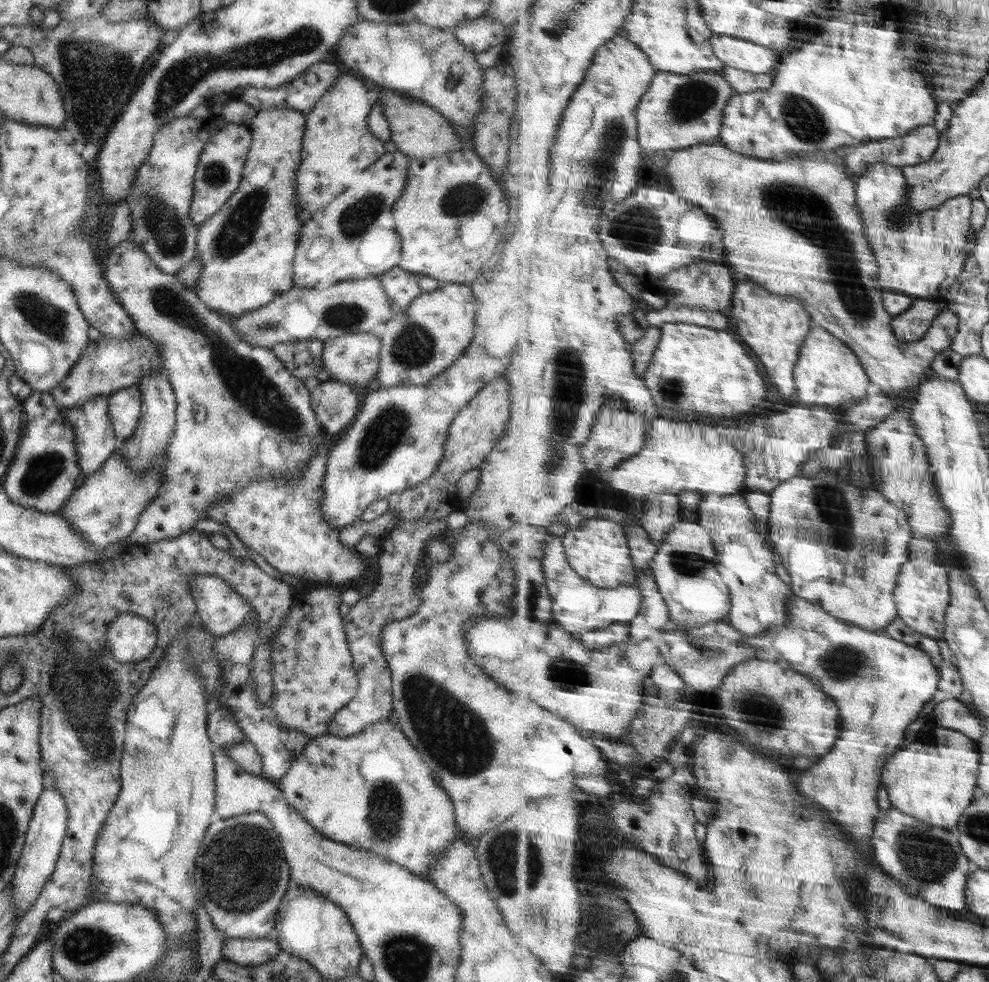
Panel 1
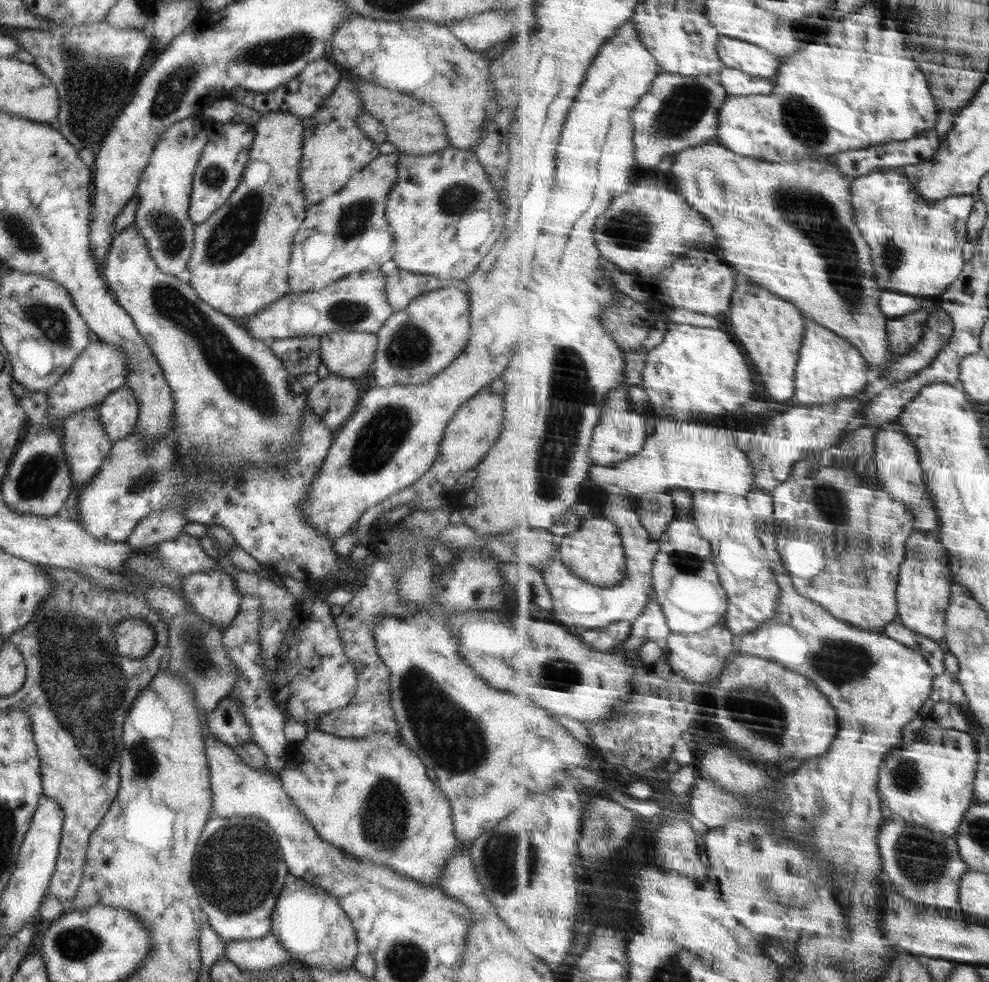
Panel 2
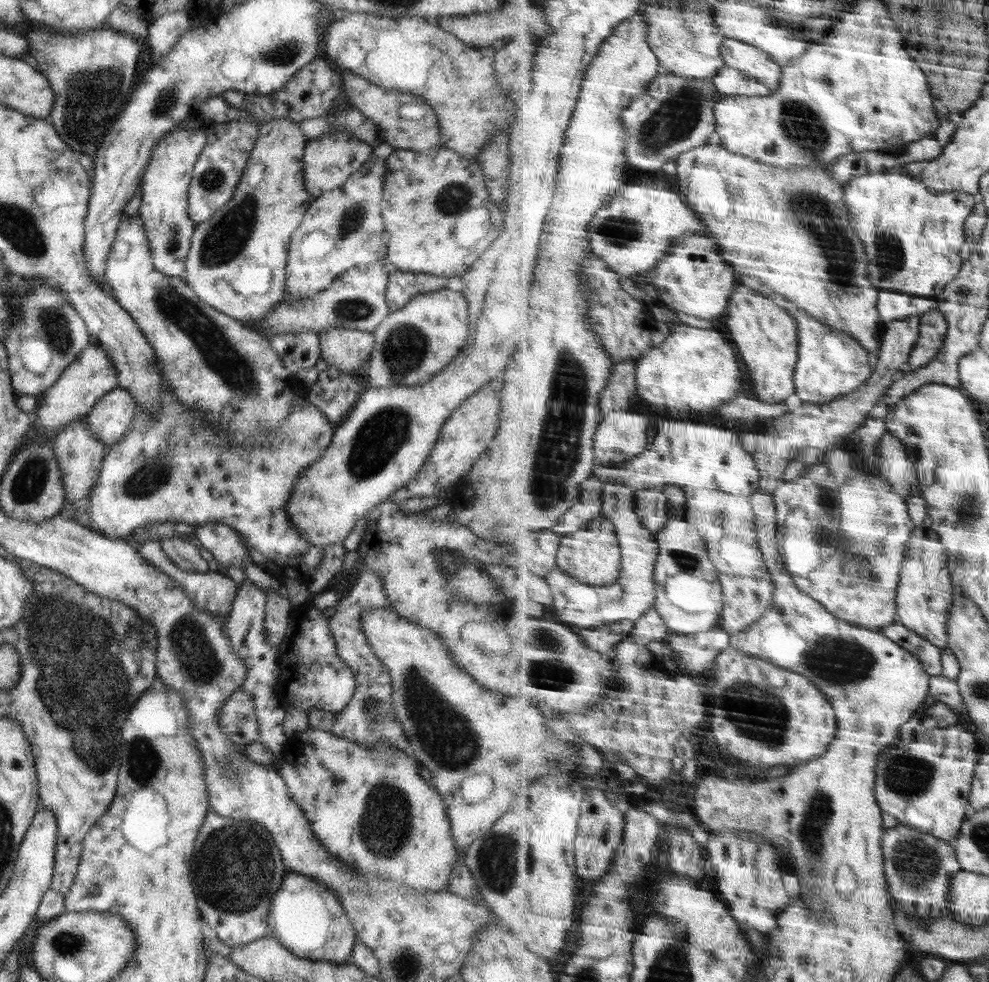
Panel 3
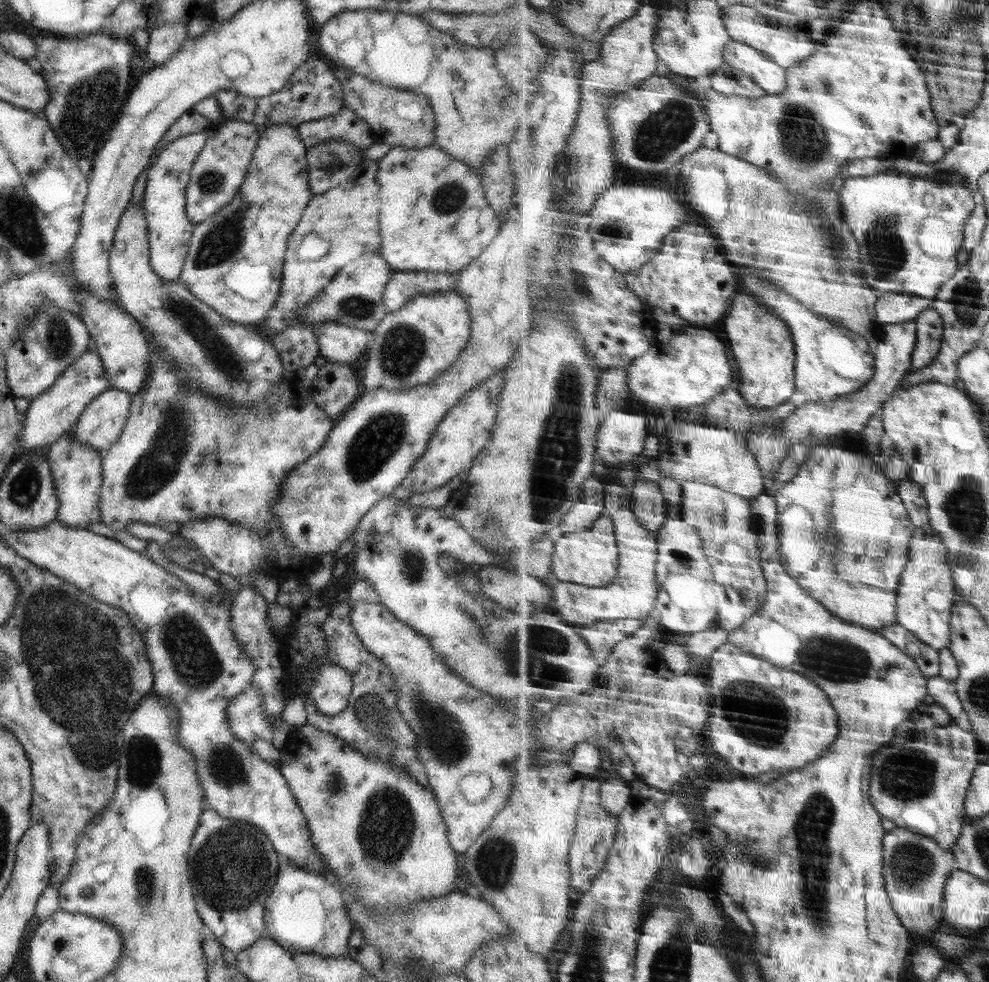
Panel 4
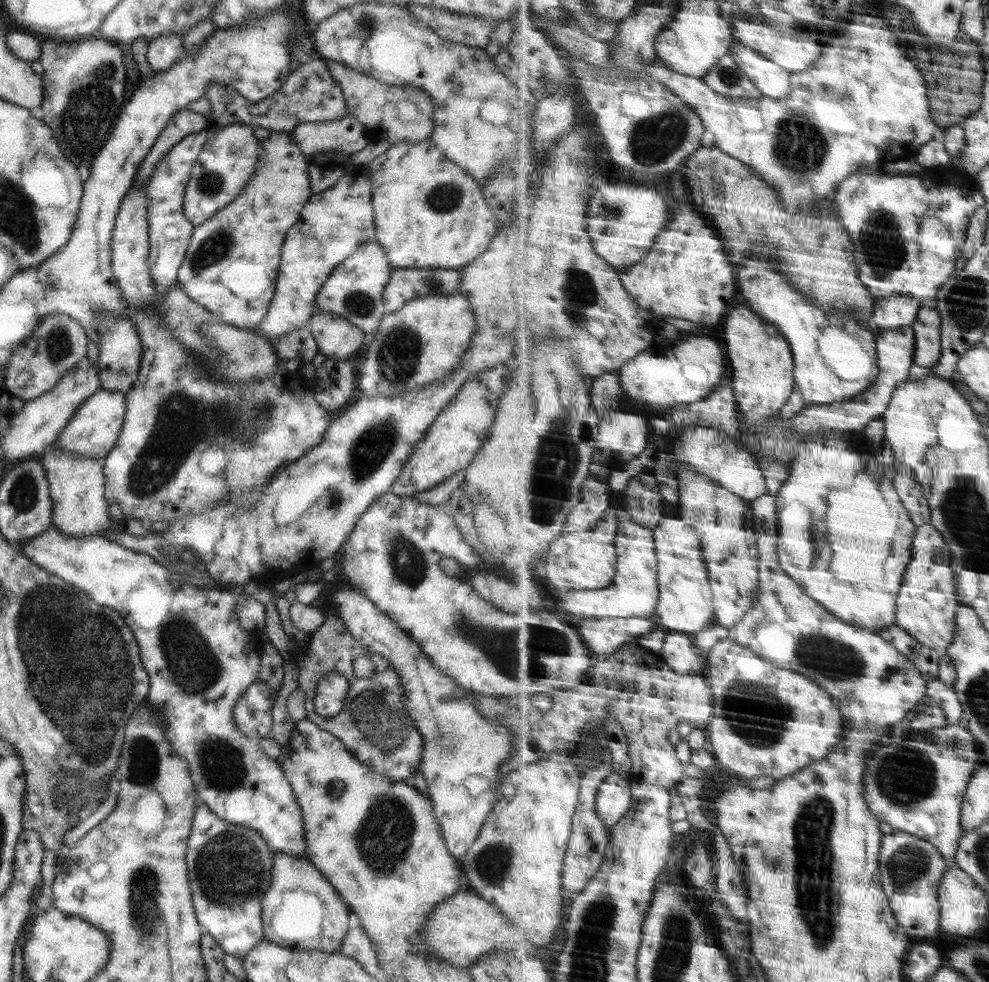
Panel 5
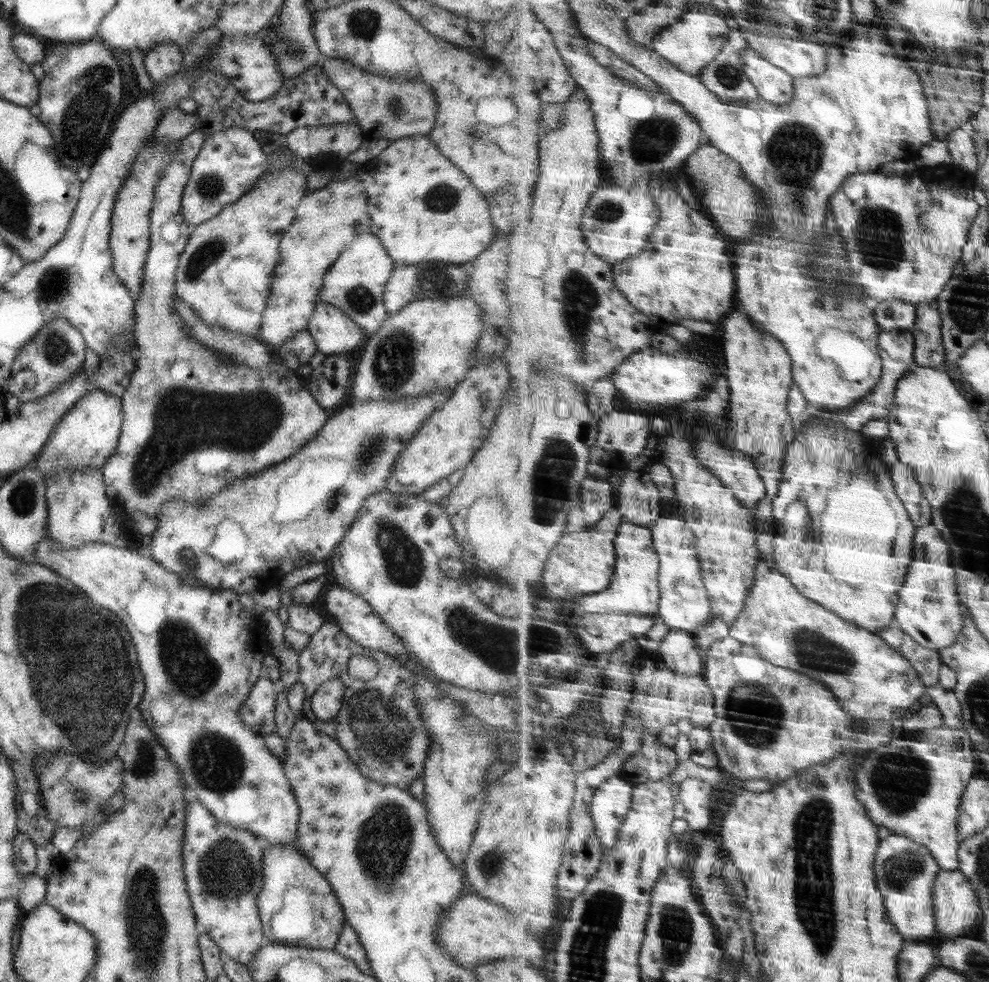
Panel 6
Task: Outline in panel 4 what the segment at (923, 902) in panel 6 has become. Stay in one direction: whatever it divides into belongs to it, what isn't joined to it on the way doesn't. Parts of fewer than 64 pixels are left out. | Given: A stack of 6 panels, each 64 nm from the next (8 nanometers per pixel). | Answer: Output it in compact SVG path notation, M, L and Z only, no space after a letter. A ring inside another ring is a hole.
M904 827L889 831L884 842L884 876L896 912L912 933L934 933L944 920L948 882L959 869L955 851L946 849L931 836Z

